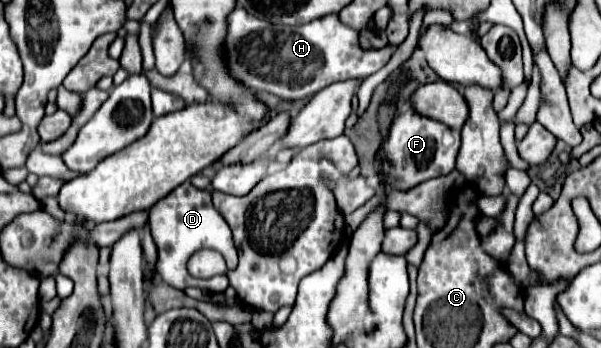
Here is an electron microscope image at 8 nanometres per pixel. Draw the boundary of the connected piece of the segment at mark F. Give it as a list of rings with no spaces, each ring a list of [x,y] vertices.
[[[408,107],[394,119],[388,141],[382,147],[382,153],[388,157],[392,165],[392,171],[388,173],[390,185],[394,189],[404,191],[432,177],[452,173],[458,149],[460,149],[460,131],[454,131],[448,125],[438,123],[436,119],[418,115],[412,107]]]

